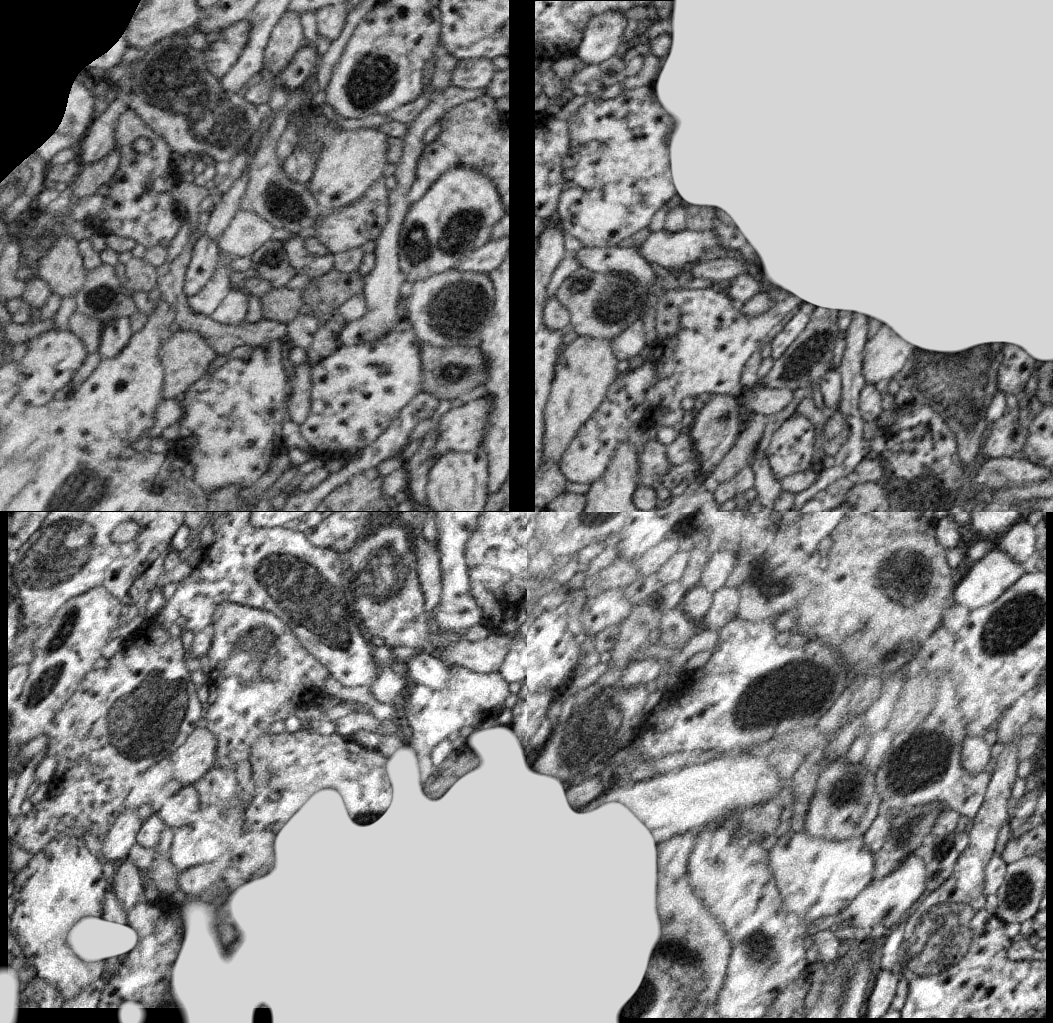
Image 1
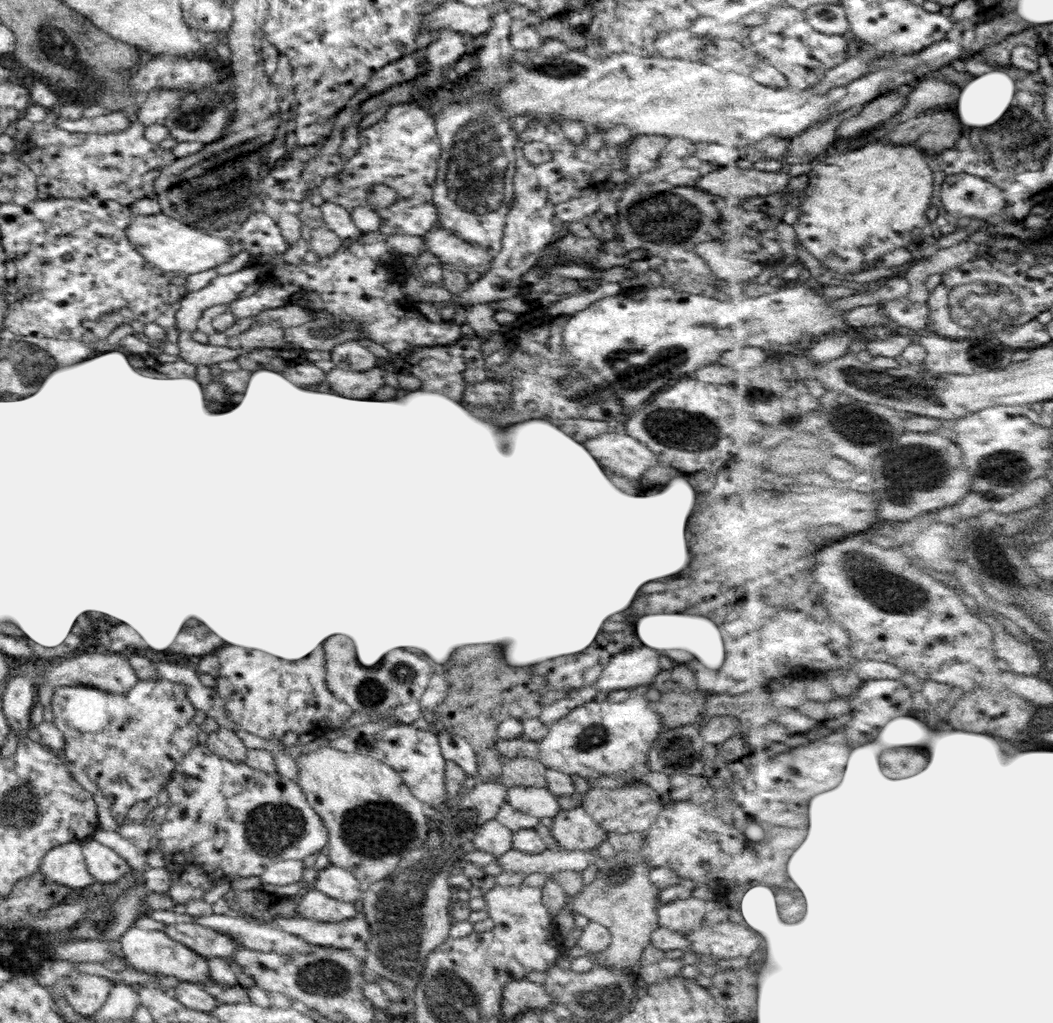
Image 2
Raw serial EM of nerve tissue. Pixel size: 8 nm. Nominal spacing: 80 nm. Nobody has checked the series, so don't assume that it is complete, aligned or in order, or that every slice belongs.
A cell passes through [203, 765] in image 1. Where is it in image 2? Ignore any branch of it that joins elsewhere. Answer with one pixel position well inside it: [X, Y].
[641, 151]

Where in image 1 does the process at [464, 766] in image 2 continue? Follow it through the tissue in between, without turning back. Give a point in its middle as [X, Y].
[311, 265]

